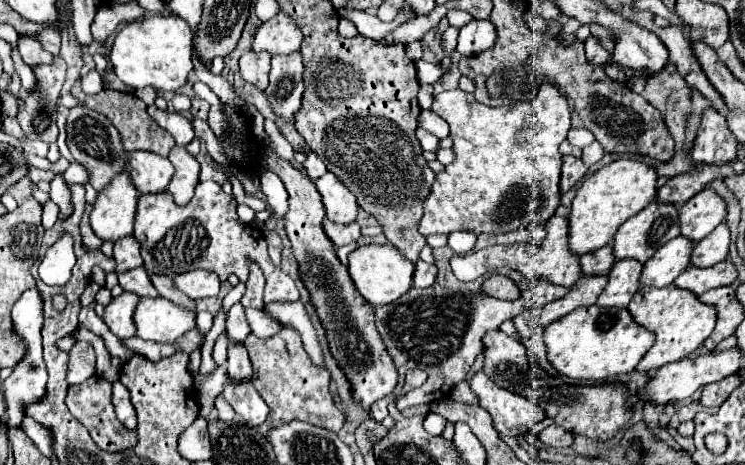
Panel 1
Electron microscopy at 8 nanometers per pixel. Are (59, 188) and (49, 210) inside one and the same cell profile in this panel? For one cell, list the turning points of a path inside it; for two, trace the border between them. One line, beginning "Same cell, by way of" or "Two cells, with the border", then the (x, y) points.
Two cells, with the border (50, 200), (53, 200), (59, 206), (59, 214), (57, 217), (58, 221)

